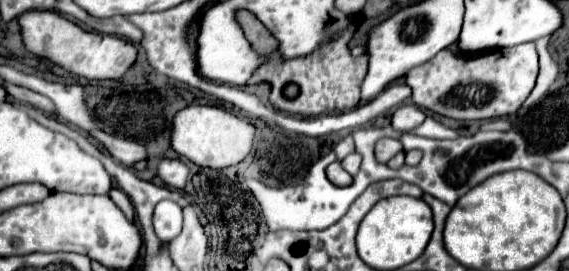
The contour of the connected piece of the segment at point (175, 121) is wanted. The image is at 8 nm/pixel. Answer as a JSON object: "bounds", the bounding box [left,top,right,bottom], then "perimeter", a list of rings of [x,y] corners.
{"bounds":[170,104,256,168],"perimeter":[[[192,104],[192,106],[186,106],[184,110],[176,112],[176,116],[172,118],[170,146],[180,156],[188,158],[190,162],[194,162],[198,166],[228,168],[228,166],[242,162],[248,156],[248,152],[252,148],[254,132],[256,132],[256,128],[248,120],[244,120],[224,108]]]}

